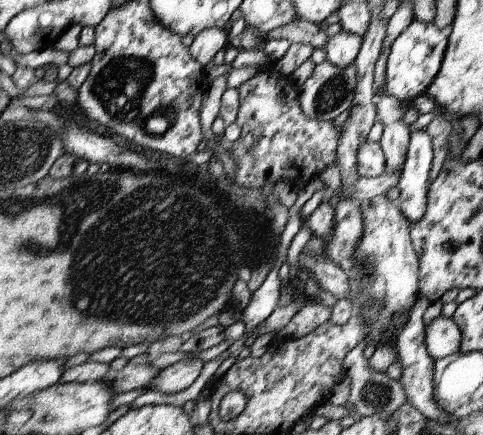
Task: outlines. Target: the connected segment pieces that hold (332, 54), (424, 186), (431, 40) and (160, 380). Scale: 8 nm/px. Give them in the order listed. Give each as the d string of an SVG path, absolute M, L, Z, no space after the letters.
M345 29L340 30L331 38L327 38L326 59L339 68L347 68L354 63L358 57L363 44L363 38L355 33L350 33Z
M423 128L411 133L407 160L397 187L400 197L397 202L409 222L420 221L427 210L429 173L433 162L433 141Z
M417 18L392 42L384 91L388 95L407 102L423 95L440 71L448 42L447 31L442 31L435 23Z
M184 359L161 370L161 374L156 379L152 379L152 383L145 388L160 390L166 394L176 394L194 384L202 374L204 365L205 363L200 359Z

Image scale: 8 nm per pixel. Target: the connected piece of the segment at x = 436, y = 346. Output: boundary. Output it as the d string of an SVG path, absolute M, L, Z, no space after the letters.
M442 314L426 328L425 344L434 361L460 353L462 340L460 328L452 317Z

